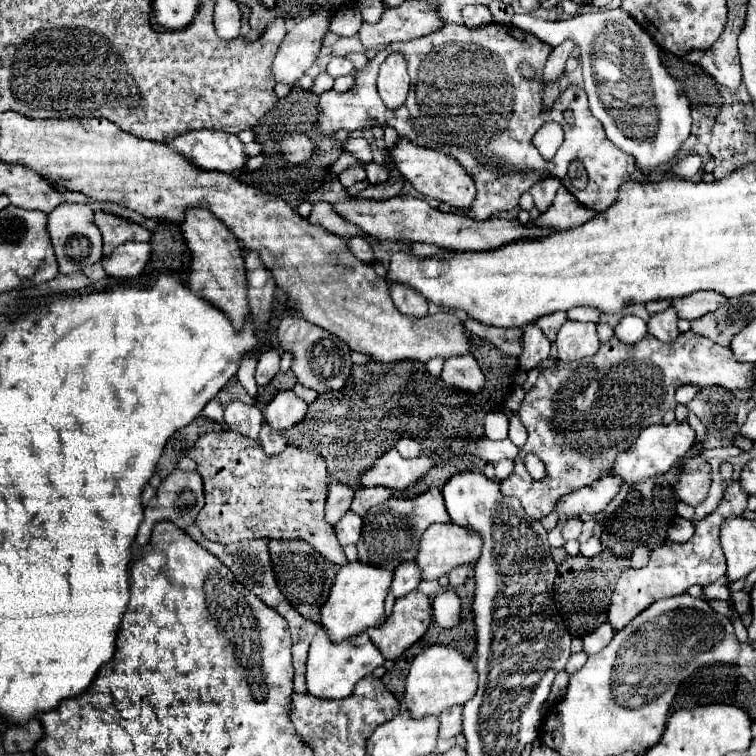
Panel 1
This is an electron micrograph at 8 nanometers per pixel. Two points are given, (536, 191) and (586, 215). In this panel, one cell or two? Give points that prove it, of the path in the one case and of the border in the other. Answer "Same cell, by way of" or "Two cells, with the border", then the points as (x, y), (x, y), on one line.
Two cells, with the border (542, 213), (545, 213), (551, 207), (551, 204), (554, 202), (555, 196), (557, 195), (557, 192), (559, 191), (559, 188), (562, 185)

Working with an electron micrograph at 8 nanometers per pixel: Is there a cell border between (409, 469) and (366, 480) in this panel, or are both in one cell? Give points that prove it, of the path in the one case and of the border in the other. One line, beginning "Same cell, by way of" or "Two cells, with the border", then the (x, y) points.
Same cell, by way of (388, 478)

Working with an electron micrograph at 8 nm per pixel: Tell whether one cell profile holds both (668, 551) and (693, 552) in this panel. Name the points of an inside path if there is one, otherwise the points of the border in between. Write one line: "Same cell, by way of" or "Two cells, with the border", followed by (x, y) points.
Same cell, by way of (682, 562)

